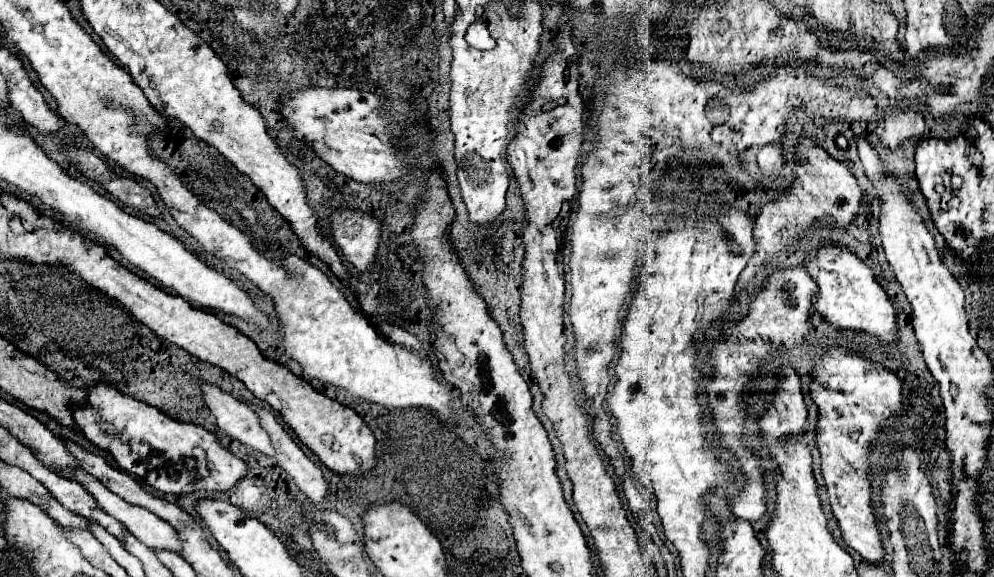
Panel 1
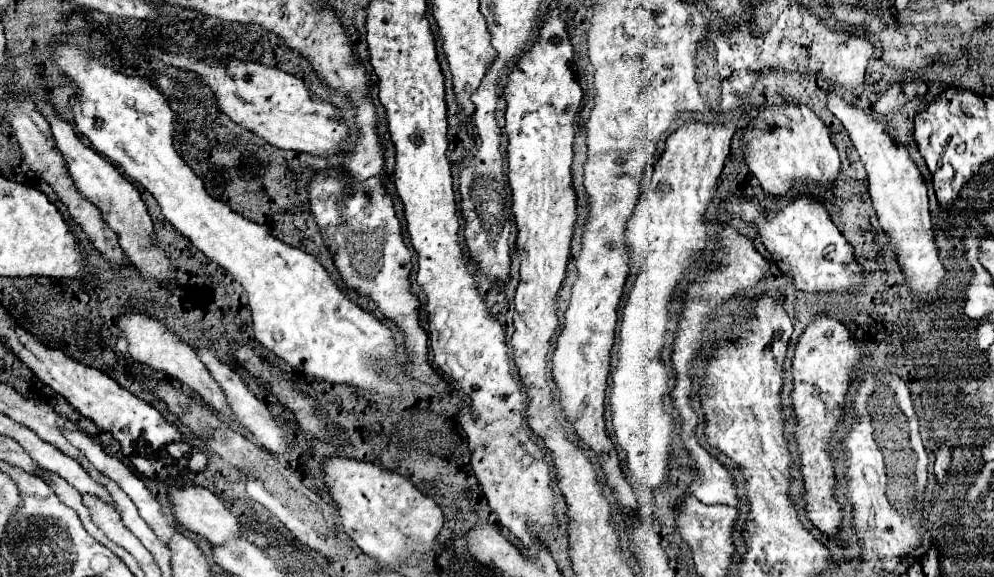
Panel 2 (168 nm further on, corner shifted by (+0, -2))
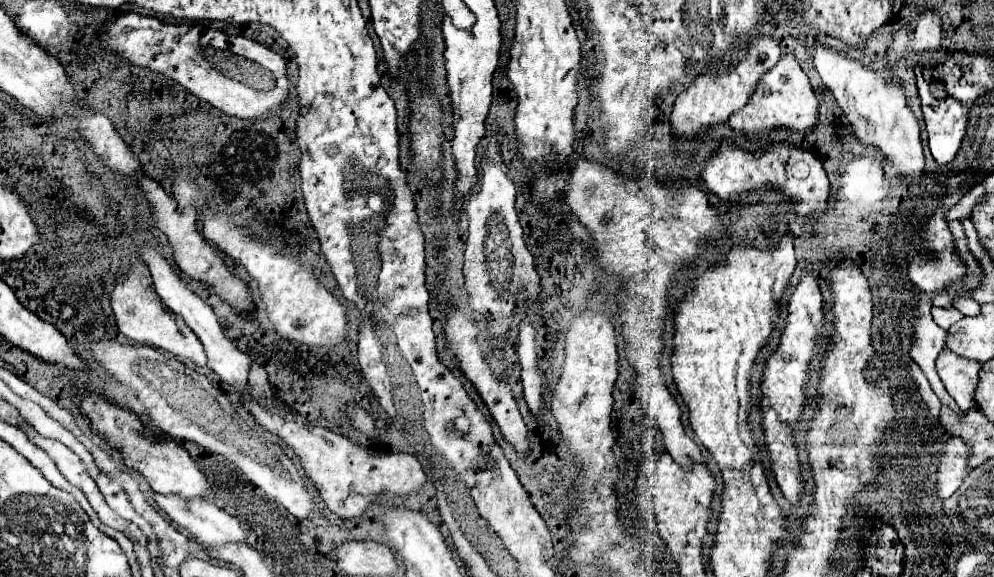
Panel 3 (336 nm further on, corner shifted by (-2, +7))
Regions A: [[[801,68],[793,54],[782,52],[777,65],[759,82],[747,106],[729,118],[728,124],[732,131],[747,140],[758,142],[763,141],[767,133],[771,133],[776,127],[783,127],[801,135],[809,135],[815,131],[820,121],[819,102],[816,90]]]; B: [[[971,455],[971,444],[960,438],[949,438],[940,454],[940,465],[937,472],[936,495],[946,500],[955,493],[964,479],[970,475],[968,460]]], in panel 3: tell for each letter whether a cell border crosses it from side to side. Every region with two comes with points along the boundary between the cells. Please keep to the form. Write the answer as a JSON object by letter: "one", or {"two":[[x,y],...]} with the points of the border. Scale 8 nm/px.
{"A":"one","B":"one"}

